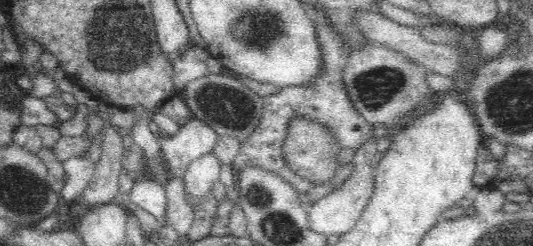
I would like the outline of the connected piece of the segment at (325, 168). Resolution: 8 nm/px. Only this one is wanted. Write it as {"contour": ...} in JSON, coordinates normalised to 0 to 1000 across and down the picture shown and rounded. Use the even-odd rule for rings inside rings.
{"contour":[[[553,467],[546,484],[546,500],[538,508],[535,549],[538,557],[531,573],[535,589],[527,598],[527,622],[535,638],[535,671],[542,679],[542,695],[557,703],[568,728],[580,728],[587,744],[587,760],[602,752],[602,744],[617,744],[629,728],[632,687],[640,679],[640,663],[632,646],[640,589],[632,581],[632,557],[610,508],[602,508],[595,484]]]}

